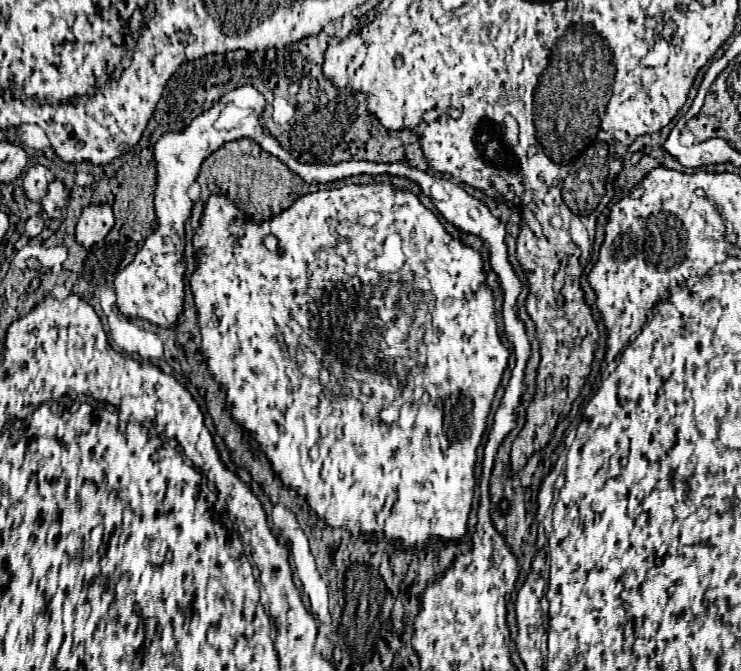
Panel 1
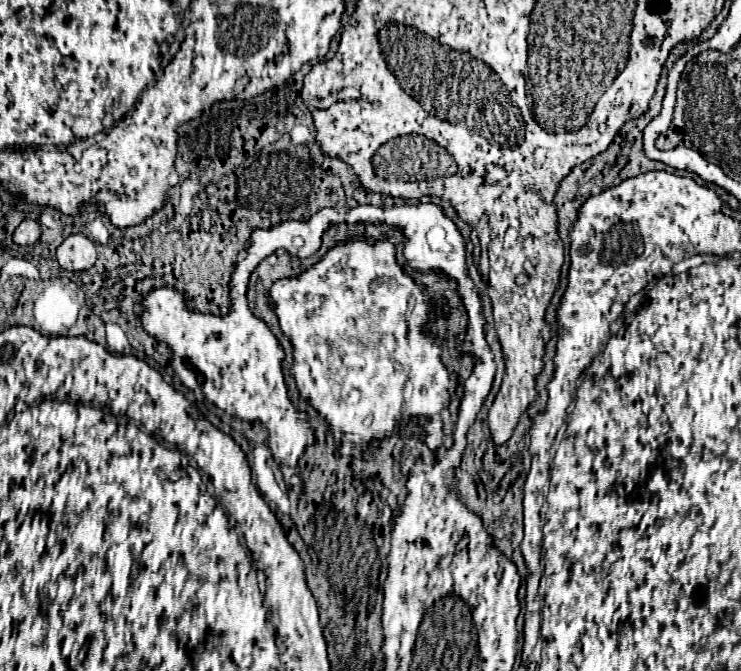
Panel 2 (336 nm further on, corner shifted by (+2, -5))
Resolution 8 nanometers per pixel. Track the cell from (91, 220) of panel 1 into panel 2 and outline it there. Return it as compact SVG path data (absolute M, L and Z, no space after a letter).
M71 234L59 248L57 248L57 260L63 270L79 272L89 270L97 260L97 250L93 240L89 240L83 234Z

